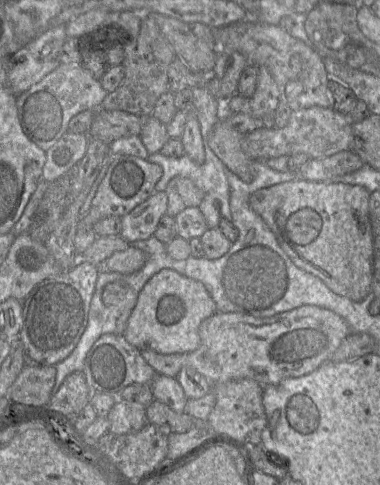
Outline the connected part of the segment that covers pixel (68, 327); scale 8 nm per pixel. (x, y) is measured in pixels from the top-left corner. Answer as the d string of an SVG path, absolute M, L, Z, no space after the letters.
M77 262L70 269L37 284L23 299L23 325L18 335L25 352L25 365L56 365L67 358L84 333L100 268L90 262Z

